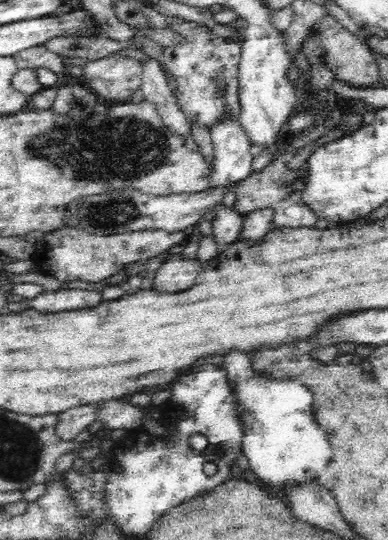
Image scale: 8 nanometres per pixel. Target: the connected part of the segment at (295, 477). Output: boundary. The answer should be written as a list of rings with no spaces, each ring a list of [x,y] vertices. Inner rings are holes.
[[[228,351],[224,357],[224,367],[232,377],[236,377],[236,385],[240,385],[239,403],[243,409],[247,409],[247,435],[243,439],[243,454],[249,461],[249,476],[270,491],[274,496],[280,496],[289,503],[289,497],[296,488],[303,488],[304,485],[316,481],[318,475],[332,463],[334,459],[334,447],[330,443],[330,435],[326,429],[318,423],[314,413],[314,395],[306,385],[300,385],[296,381],[282,381],[268,385],[266,381],[256,381],[252,373],[248,373],[248,353],[244,351]]]

